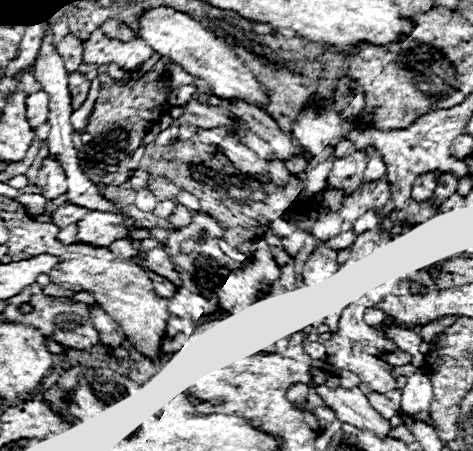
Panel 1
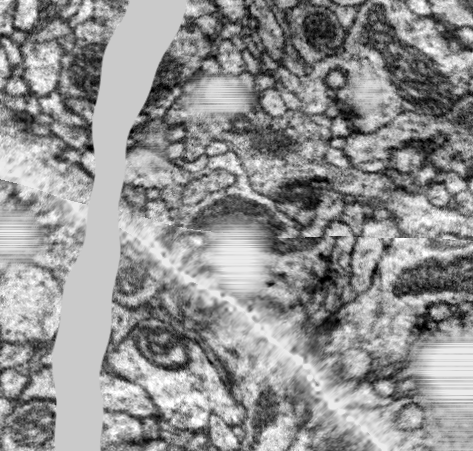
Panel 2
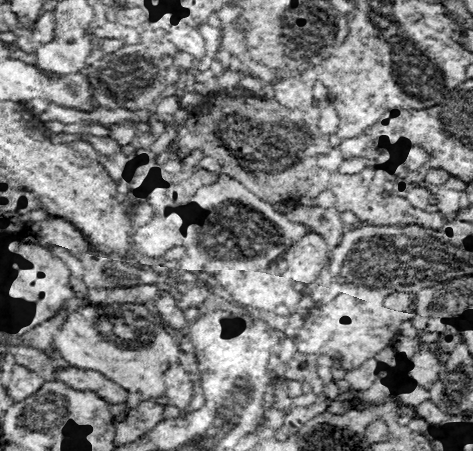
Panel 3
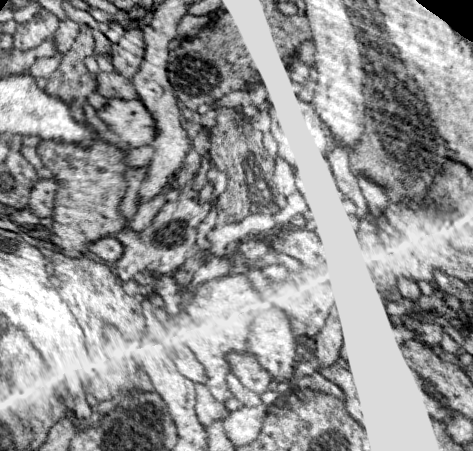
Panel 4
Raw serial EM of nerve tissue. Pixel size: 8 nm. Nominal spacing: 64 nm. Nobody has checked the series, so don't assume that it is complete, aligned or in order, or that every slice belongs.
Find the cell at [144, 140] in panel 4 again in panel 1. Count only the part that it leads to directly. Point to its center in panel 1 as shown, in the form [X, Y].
[100, 230]

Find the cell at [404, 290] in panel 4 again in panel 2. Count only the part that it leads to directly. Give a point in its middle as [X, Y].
[435, 192]

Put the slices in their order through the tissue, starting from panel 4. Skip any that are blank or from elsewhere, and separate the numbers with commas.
4, 1, 2, 3

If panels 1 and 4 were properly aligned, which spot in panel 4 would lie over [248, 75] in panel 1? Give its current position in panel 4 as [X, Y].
[357, 101]

